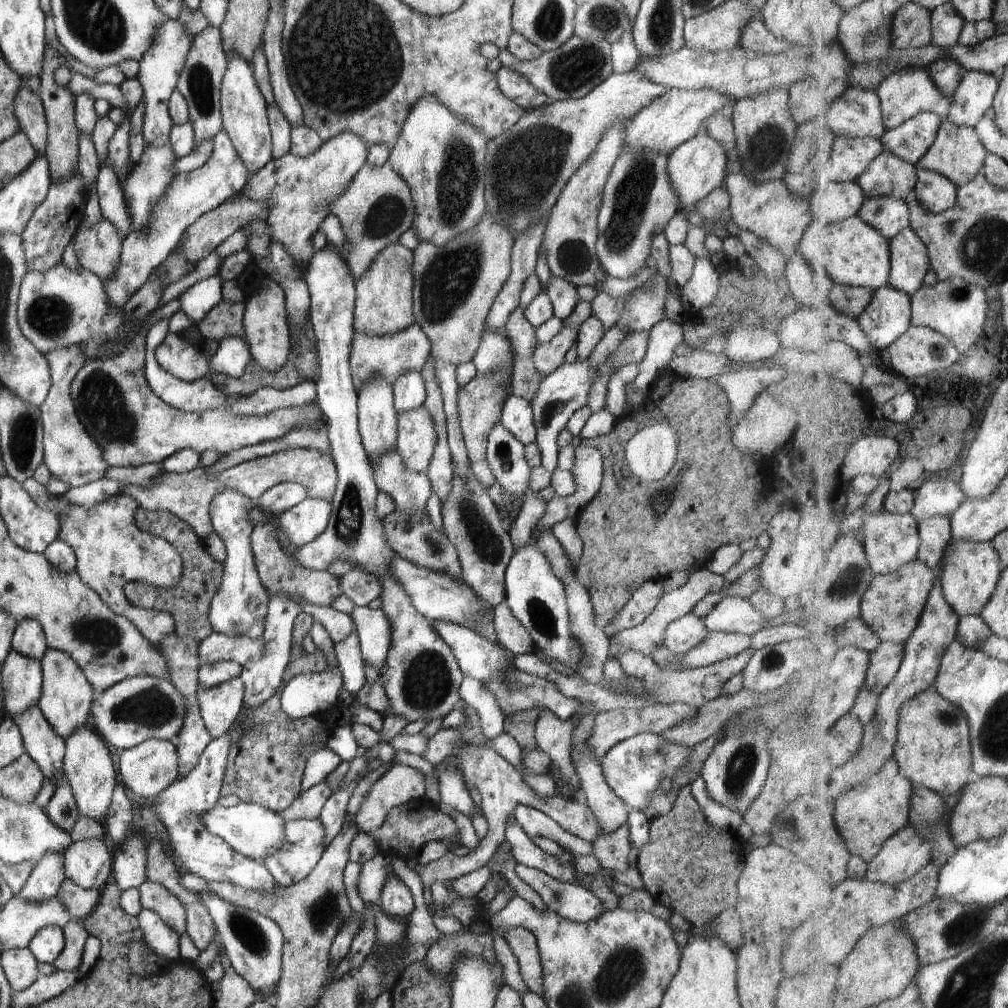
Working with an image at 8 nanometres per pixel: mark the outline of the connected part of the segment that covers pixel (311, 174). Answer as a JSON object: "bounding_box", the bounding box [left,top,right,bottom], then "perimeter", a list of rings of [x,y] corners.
{"bounding_box":[241,133,367,267],"perimeter":[[[342,133],[334,137],[310,156],[295,157],[288,153],[282,158],[273,158],[266,166],[258,172],[251,174],[242,187],[241,194],[251,201],[264,202],[267,204],[267,224],[271,228],[271,238],[281,244],[286,252],[295,261],[296,265],[306,267],[309,260],[316,252],[312,237],[324,222],[329,213],[330,205],[351,185],[352,179],[358,171],[367,163],[367,152],[365,142],[361,138],[350,133]]]}

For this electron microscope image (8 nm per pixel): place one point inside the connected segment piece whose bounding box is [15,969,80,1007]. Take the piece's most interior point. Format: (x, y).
(45, 987)

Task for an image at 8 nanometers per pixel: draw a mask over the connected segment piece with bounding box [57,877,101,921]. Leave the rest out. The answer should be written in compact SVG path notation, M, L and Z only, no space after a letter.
M66 877L57 894L66 905L75 921L83 920L96 908L101 899L101 890L83 889L72 879Z

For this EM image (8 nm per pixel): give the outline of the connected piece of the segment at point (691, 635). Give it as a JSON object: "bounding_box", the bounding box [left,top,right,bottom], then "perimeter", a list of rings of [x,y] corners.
{"bounding_box":[665,612,709,654],"perimeter":[[[690,612],[667,626],[665,645],[673,653],[686,654],[696,648],[709,632],[704,621]]]}

